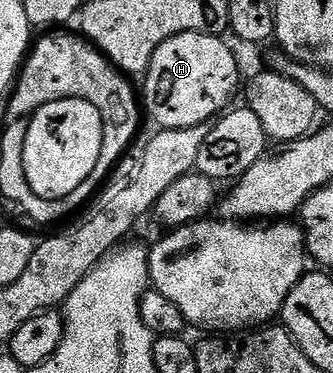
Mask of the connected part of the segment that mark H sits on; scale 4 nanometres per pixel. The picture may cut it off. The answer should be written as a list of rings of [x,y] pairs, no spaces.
[[[185,32],[165,40],[165,44],[153,52],[142,79],[141,102],[149,117],[164,130],[193,128],[202,122],[211,122],[232,105],[231,97],[239,86],[239,62],[223,40],[217,34]]]

